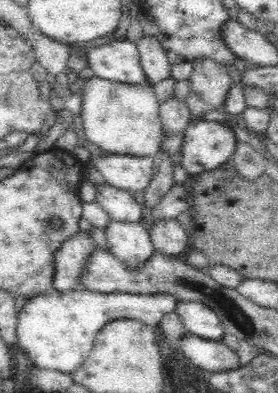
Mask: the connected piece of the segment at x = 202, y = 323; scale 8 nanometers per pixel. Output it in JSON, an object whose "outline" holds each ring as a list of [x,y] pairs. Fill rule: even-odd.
{"outline":[[[197,301],[179,302],[175,306],[174,312],[180,315],[189,335],[217,341],[221,340],[226,333],[218,315],[204,303]]]}

